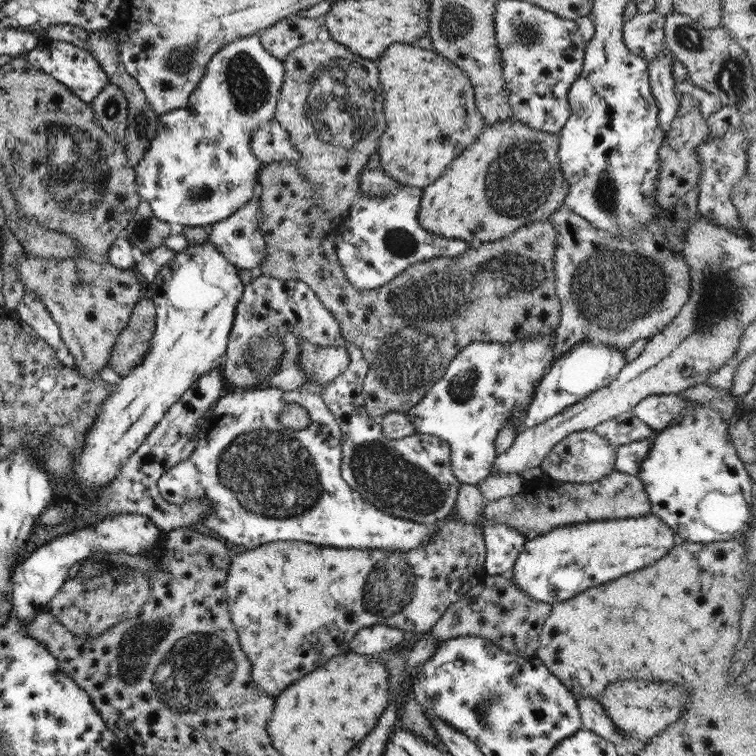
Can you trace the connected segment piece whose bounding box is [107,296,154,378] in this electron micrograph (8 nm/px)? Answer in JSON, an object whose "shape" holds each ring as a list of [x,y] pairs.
{"shape":[[[148,296],[140,299],[132,309],[128,323],[114,341],[107,366],[119,374],[120,378],[139,366],[147,353],[153,330],[154,305]]]}

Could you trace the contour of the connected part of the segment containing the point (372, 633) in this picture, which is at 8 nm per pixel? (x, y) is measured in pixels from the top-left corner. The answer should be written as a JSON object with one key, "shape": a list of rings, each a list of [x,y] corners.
{"shape":[[[373,625],[360,628],[348,642],[351,652],[360,655],[372,655],[375,653],[392,650],[401,642],[402,630],[385,625]]]}

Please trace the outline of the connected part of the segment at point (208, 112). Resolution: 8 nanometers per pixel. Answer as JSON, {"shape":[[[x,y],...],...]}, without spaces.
{"shape":[[[257,34],[233,39],[233,42],[211,56],[203,76],[191,91],[187,105],[157,118],[158,125],[153,140],[141,160],[132,167],[137,196],[149,204],[156,219],[174,229],[184,226],[208,227],[229,217],[260,190],[255,173],[261,172],[264,163],[257,160],[249,150],[249,139],[253,129],[273,118],[283,79],[282,62],[267,53]]]}

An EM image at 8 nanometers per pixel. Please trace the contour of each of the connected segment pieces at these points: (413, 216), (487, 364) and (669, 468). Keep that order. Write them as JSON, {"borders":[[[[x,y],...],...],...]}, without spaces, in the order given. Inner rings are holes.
{"borders":[[[[393,187],[387,193],[377,195],[363,195],[359,197],[353,207],[349,208],[341,218],[341,224],[332,226],[335,240],[335,256],[341,266],[349,284],[356,290],[371,290],[379,288],[397,276],[407,266],[429,260],[433,257],[454,257],[467,251],[462,240],[447,239],[441,235],[431,233],[417,221],[419,200],[421,200],[422,189],[419,187]]],[[[534,335],[523,341],[516,341],[512,344],[493,342],[473,342],[463,347],[459,354],[447,364],[445,374],[435,381],[424,392],[419,402],[415,403],[411,409],[405,412],[411,418],[411,424],[415,428],[415,433],[435,436],[442,439],[448,445],[451,466],[451,474],[455,476],[460,484],[480,483],[488,474],[492,467],[495,451],[494,439],[497,437],[501,425],[505,421],[513,423],[515,432],[519,432],[519,427],[527,414],[527,407],[533,399],[535,389],[547,368],[553,363],[553,335]]],[[[692,402],[681,416],[675,418],[667,428],[651,432],[652,446],[647,458],[639,466],[638,477],[645,487],[649,510],[673,531],[680,542],[710,543],[741,539],[749,529],[751,516],[752,478],[744,463],[739,460],[727,434],[727,420],[719,416],[707,402]]]]}

